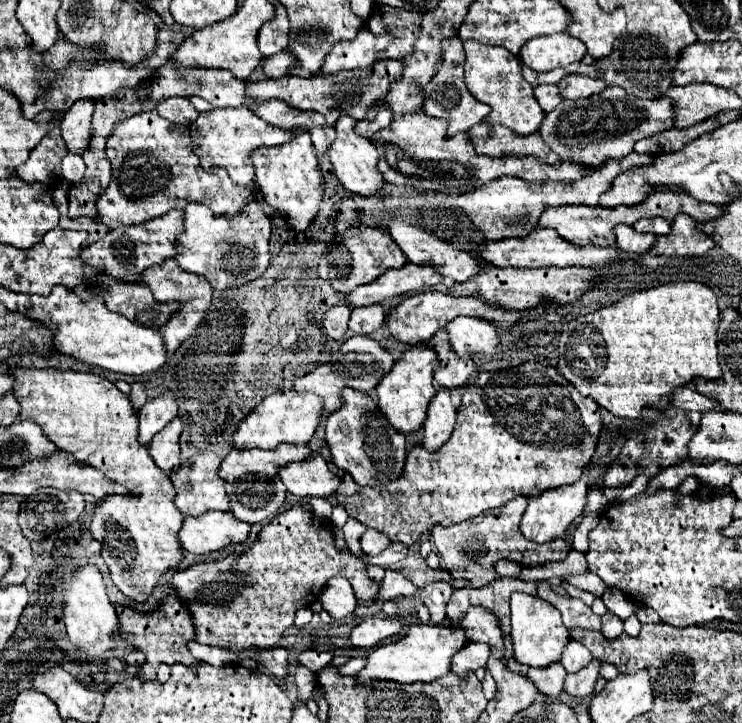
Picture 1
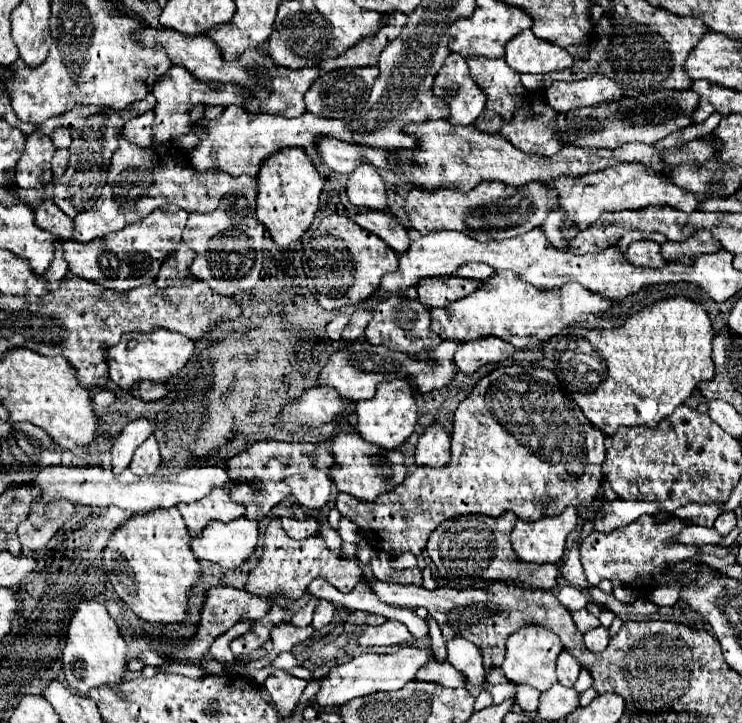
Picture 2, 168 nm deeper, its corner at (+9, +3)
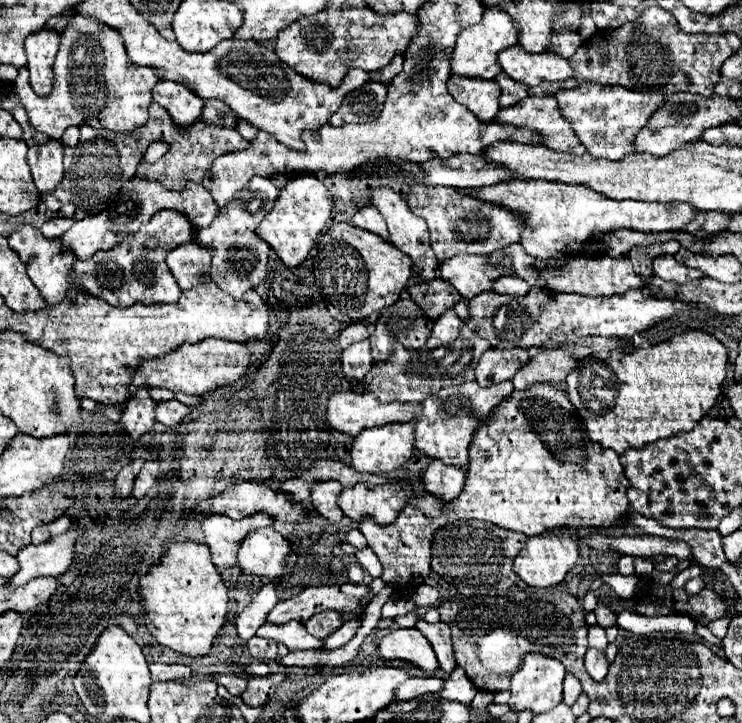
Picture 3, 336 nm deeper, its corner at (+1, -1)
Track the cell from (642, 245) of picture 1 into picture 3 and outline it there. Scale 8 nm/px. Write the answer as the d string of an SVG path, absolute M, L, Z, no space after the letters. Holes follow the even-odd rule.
M671 254L655 256L653 272L655 272L655 276L659 276L663 280L669 280L669 282L677 282L677 284L685 284L687 280L695 280L695 278L705 276L701 270L687 268L685 264L679 264Z

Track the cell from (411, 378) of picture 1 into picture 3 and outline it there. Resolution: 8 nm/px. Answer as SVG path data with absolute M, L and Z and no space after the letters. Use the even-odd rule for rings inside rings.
M385 424L381 428L367 428L353 442L351 466L357 472L369 472L369 474L393 472L411 458L415 448L413 442L415 442L415 424Z

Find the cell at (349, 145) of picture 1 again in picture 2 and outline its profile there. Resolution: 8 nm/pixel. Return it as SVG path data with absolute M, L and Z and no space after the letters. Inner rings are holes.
M361 164L353 174L349 174L347 196L355 206L365 206L379 212L389 210L387 184L371 164Z

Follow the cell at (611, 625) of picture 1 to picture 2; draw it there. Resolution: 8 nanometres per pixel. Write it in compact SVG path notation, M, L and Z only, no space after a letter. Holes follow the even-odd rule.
M603 626L593 628L591 632L585 634L585 646L591 652L601 652L607 648L607 644L609 644L609 634L607 634L607 628Z

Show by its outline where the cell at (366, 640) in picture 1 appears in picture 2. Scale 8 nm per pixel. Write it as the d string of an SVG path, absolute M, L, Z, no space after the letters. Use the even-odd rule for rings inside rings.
M387 620L381 626L367 626L363 636L359 638L363 648L369 646L401 646L401 644L415 644L415 638L409 634L407 626L397 620Z

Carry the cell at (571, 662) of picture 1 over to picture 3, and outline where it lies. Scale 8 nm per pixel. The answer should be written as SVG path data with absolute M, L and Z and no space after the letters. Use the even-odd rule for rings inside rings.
M567 674L567 676L565 676L565 688L563 688L563 700L565 700L569 706L573 706L575 700L577 700L577 696L579 696L581 692L583 692L583 688L581 688L581 682L577 680L577 676Z

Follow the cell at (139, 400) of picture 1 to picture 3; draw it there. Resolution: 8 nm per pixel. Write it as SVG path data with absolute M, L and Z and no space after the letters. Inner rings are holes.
M159 400L157 402L157 408L155 408L155 416L161 424L169 426L169 428L175 428L191 410L181 404L179 400Z

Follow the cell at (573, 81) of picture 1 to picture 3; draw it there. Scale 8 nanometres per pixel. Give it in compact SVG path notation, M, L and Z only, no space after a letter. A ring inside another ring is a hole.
M585 82L575 88L559 90L555 94L555 100L559 102L559 110L563 112L563 116L571 120L579 142L591 156L621 160L625 154L633 152L633 136L647 124L651 112L655 112L655 108L665 102L665 96L647 96L631 92L623 86L603 86Z

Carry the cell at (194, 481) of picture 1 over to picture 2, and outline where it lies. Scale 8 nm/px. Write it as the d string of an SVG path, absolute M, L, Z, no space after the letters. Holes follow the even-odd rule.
M223 490L211 492L211 496L205 496L203 500L195 504L181 504L179 512L185 518L187 528L195 534L201 536L201 532L213 522L231 522L239 516L245 516L245 506L237 504L231 500L231 496Z

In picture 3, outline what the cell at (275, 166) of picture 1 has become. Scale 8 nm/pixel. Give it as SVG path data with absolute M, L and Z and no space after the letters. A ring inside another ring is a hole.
M301 172L301 174L295 174L287 180L287 184L281 188L281 192L275 200L273 210L267 212L265 220L259 224L259 228L255 232L271 248L275 248L277 256L283 260L285 266L295 268L307 258L317 236L325 228L325 222L331 214L331 208L333 208L333 196L325 188L325 184L315 174Z

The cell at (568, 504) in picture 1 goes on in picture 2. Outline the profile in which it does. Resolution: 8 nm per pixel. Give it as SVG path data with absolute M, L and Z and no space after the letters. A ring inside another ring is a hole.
M565 508L559 516L523 524L517 520L511 532L511 546L517 560L531 564L559 564L565 556L567 536L577 528L577 510Z

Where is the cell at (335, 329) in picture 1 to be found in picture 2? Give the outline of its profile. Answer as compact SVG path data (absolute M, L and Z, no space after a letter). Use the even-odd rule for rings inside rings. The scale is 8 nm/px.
M339 314L337 318L333 318L329 324L327 324L327 336L331 340L341 340L341 332L343 328L349 324L349 314Z

